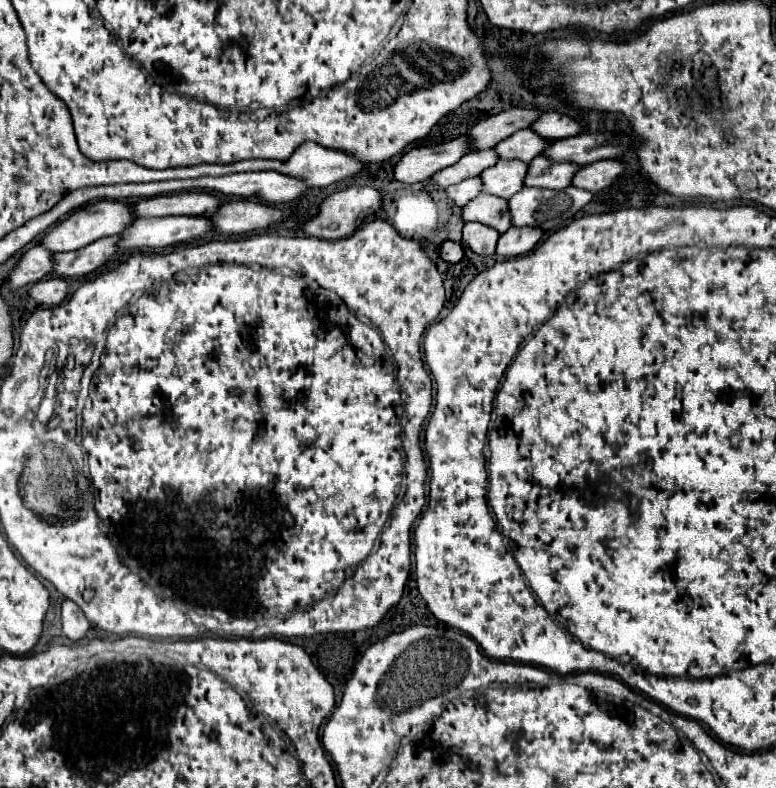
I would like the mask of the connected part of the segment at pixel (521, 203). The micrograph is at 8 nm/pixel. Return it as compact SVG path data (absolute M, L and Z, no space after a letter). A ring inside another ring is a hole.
M569 186L565 190L547 190L547 188L523 188L509 200L509 212L513 218L513 226L541 226L545 232L555 230L565 220L571 220L585 204L593 200L593 192Z

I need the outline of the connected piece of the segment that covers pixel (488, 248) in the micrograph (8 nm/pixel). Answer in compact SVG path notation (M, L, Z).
M467 222L463 226L463 244L477 254L495 254L499 232L481 222Z

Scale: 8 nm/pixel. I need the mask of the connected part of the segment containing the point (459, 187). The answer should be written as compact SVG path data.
M475 176L475 178L467 178L451 188L447 188L447 196L449 200L453 200L457 206L465 206L469 204L475 196L479 196L479 192L483 190L483 182L481 182L481 176Z

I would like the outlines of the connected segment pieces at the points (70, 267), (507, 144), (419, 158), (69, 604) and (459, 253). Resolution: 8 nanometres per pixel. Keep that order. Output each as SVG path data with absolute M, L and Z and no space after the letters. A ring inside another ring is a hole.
M105 236L95 240L95 244L89 244L87 248L79 248L75 252L61 252L55 256L55 276L73 278L73 276L85 276L99 266L103 266L119 248L121 236Z
M519 130L507 140L499 142L495 150L499 150L499 158L519 158L523 162L531 162L535 156L543 154L551 142L547 142L543 136L537 136L533 130Z
M459 136L451 142L429 146L429 148L413 148L395 164L395 178L405 184L425 182L435 172L455 164L465 154L473 150L469 136Z
M65 598L61 604L61 622L65 636L71 640L81 640L89 630L89 620L81 612L81 608L69 598Z
M443 242L441 246L441 258L455 264L465 258L465 248L461 242Z

